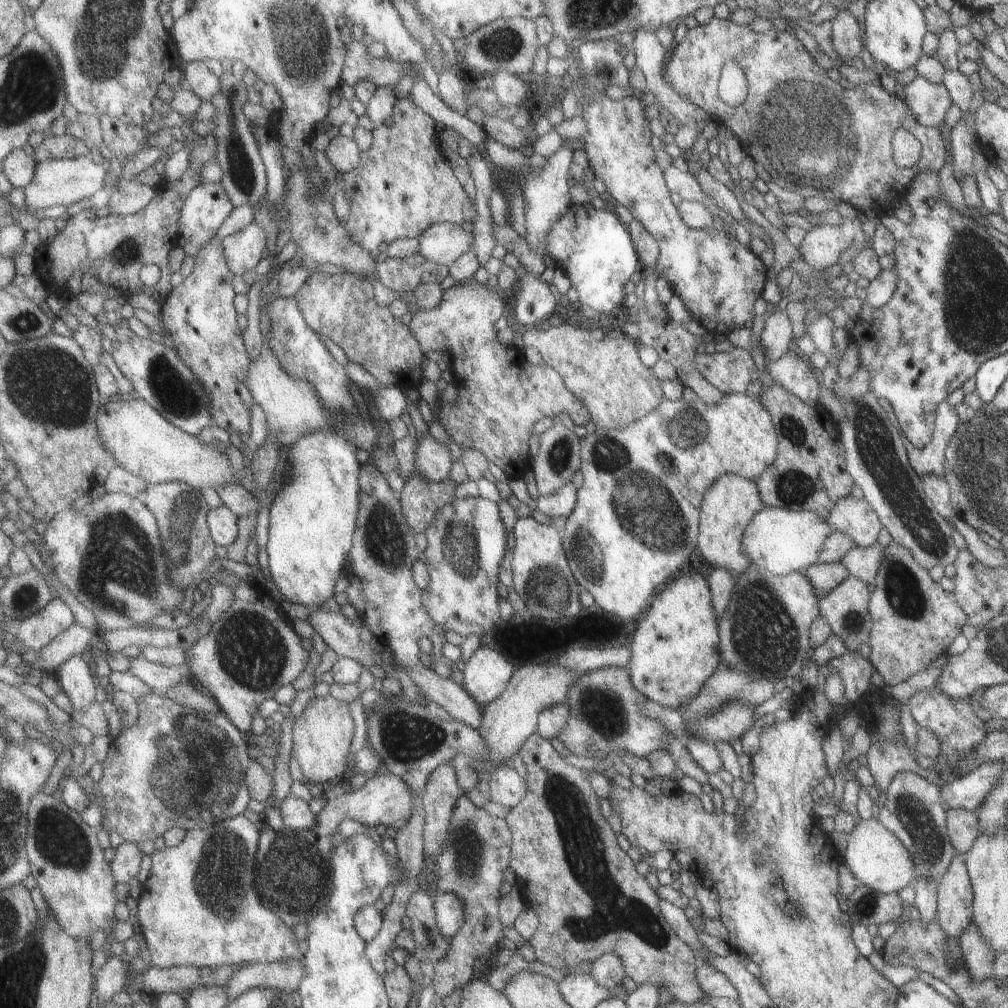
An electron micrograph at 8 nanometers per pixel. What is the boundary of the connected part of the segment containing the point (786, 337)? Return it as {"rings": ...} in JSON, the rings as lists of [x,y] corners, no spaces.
{"rings":[[[783,312],[771,313],[764,320],[758,341],[764,356],[770,361],[781,358],[788,349],[794,349],[791,337],[791,322]]]}

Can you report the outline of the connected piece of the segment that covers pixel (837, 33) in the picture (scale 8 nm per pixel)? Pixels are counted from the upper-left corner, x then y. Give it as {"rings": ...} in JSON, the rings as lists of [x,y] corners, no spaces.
{"rings":[[[839,9],[835,18],[831,19],[831,46],[837,54],[838,62],[860,56],[863,50],[862,33],[857,20],[845,9]]]}

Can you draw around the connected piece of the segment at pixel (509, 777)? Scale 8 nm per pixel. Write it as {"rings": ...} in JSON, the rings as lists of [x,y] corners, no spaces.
{"rings":[[[501,765],[491,772],[489,794],[497,805],[505,806],[509,810],[517,807],[527,791],[527,781],[523,780],[512,766]]]}

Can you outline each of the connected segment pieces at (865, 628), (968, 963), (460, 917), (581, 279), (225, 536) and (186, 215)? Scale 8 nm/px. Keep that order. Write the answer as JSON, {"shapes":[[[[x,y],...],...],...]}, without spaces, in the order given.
{"shapes":[[[[848,576],[818,600],[818,616],[829,625],[832,634],[843,641],[847,651],[857,651],[859,646],[868,642],[872,627],[871,617],[866,609],[868,598],[867,585]]],[[[970,921],[957,937],[964,966],[968,970],[968,977],[975,982],[989,978],[996,952],[984,943],[973,921]]],[[[439,894],[434,904],[436,921],[443,936],[452,939],[458,934],[466,919],[466,906],[457,895]]],[[[573,203],[569,210],[556,222],[548,233],[548,252],[557,261],[557,267],[562,267],[579,294],[580,304],[587,305],[599,313],[613,315],[619,312],[625,298],[625,286],[638,277],[639,254],[634,240],[629,232],[629,226],[623,223],[615,212],[594,208],[587,203]]],[[[224,504],[210,509],[208,527],[217,545],[227,548],[237,540],[239,519],[240,516]]],[[[201,183],[191,194],[187,197],[185,206],[180,214],[180,221],[178,224],[179,239],[177,244],[181,245],[187,255],[193,257],[198,252],[206,247],[207,243],[218,234],[222,224],[230,218],[231,212],[234,211],[234,202],[226,193],[226,189],[218,183]]]]}

